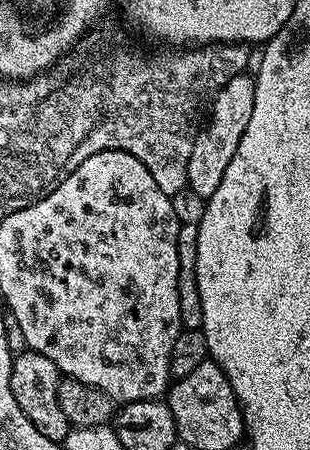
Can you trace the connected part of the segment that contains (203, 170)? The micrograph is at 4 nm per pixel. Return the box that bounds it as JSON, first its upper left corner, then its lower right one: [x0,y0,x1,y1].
[187,72,255,200]

